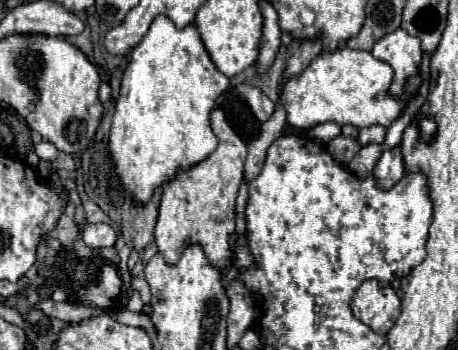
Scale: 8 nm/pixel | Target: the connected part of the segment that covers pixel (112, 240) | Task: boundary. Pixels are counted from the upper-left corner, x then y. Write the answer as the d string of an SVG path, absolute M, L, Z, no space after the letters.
M98 223L98 225L86 225L84 233L84 243L88 247L94 247L94 249L102 249L102 247L112 247L116 245L116 231L108 225L108 223Z

